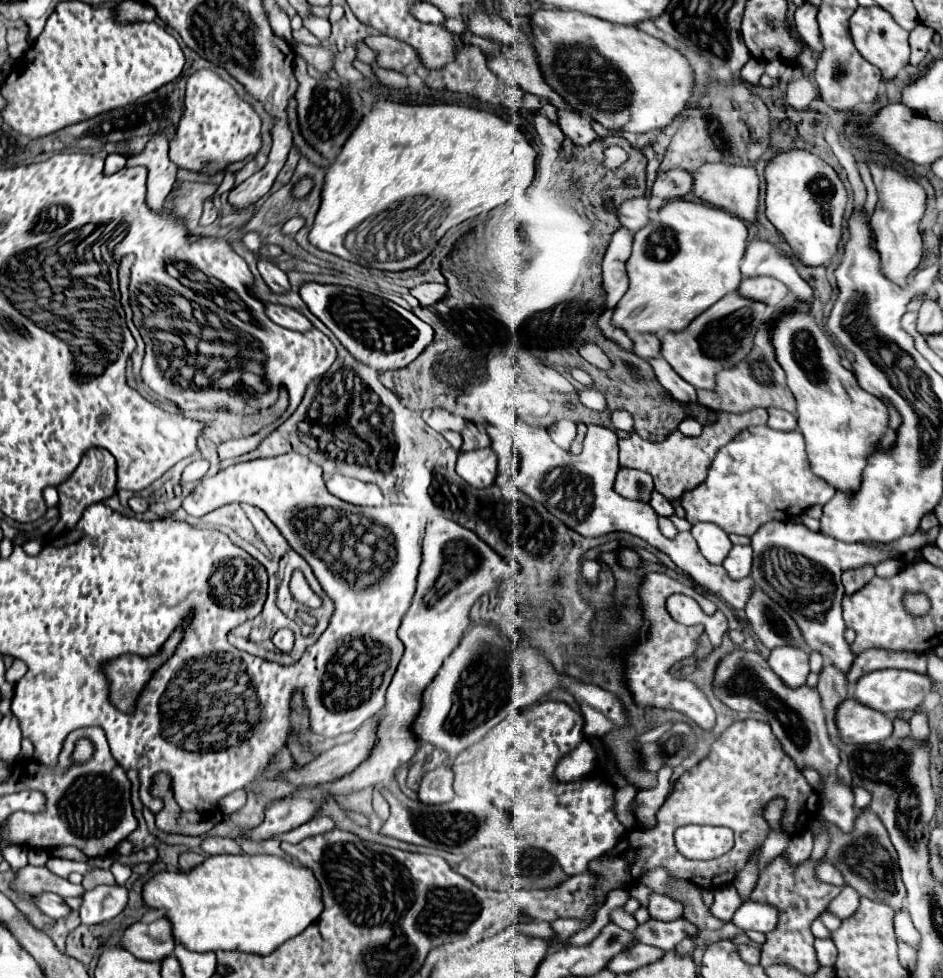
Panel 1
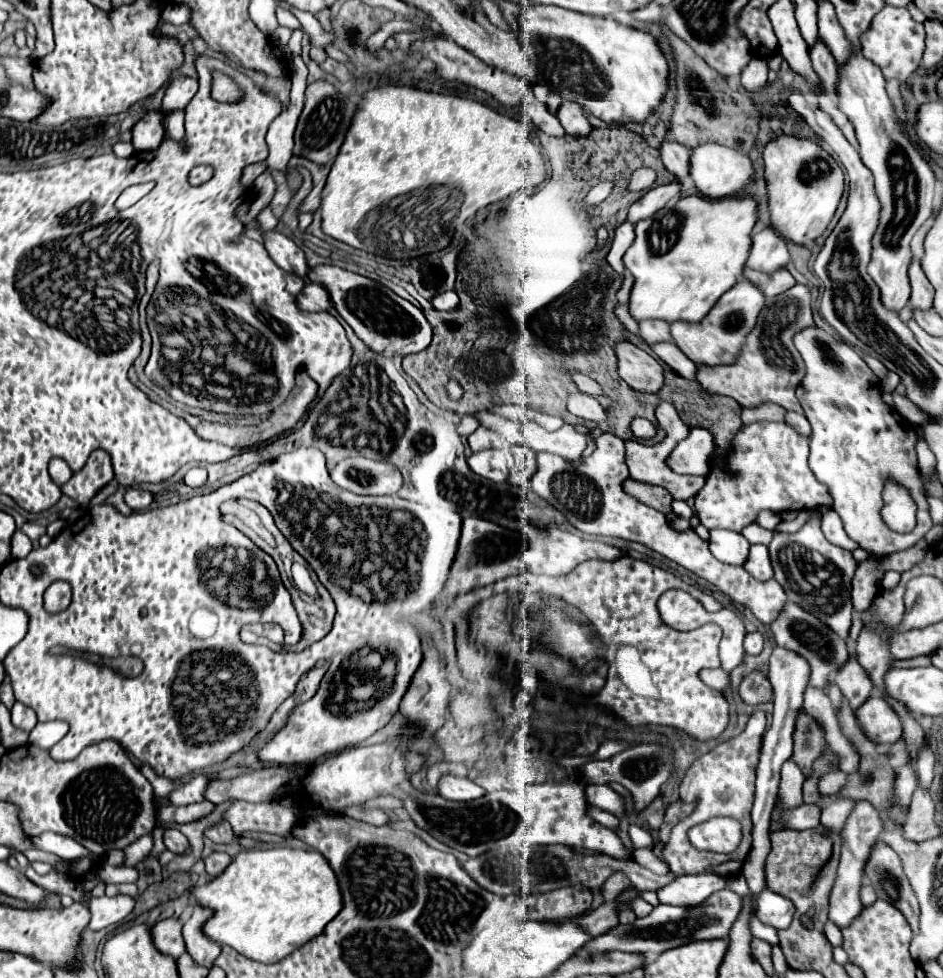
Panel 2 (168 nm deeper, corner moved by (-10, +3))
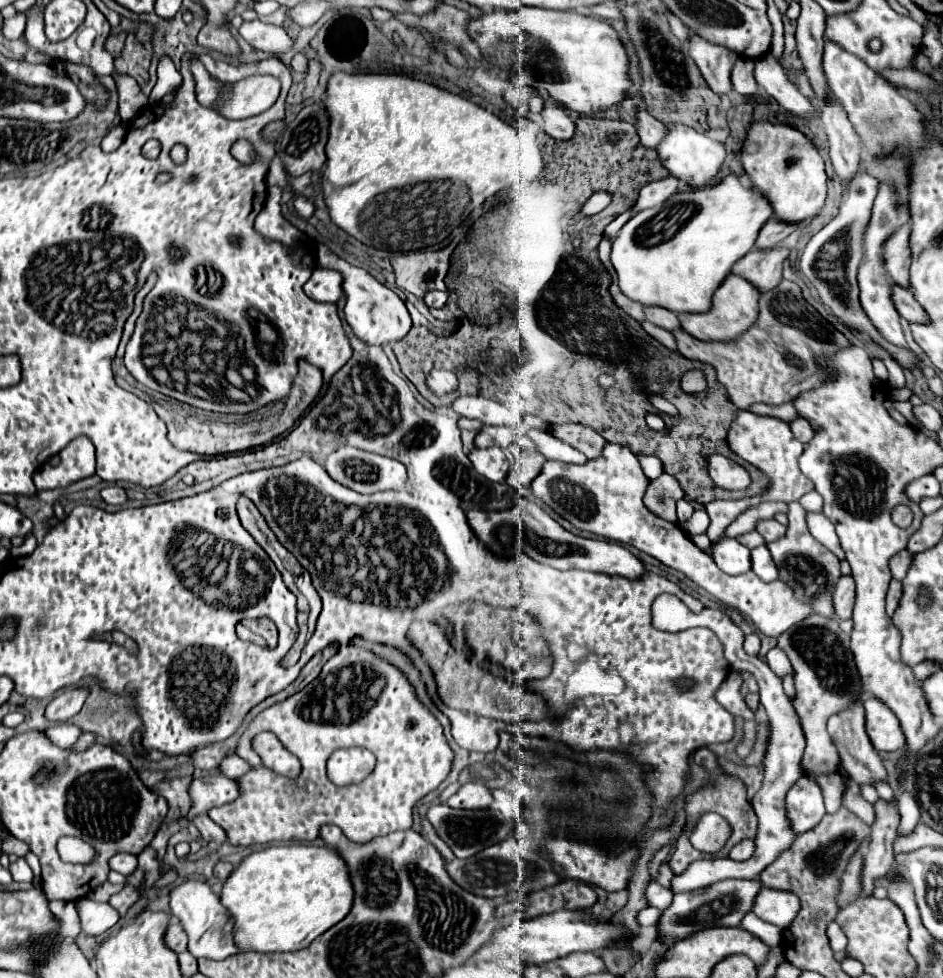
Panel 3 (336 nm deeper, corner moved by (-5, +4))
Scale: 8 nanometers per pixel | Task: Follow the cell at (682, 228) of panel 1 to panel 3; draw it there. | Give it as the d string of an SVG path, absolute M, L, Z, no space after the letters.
M728 174L718 184L692 188L672 194L664 204L638 212L622 230L612 246L612 264L618 272L620 290L642 306L662 306L672 312L708 312L712 294L730 274L734 262L754 248L758 232L774 210L764 194L754 188L744 188L738 176Z

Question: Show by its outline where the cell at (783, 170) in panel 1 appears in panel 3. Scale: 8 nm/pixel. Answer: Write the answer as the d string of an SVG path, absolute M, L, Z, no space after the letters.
M766 120L754 122L748 128L748 136L742 146L742 166L754 188L768 196L778 220L804 222L812 220L822 210L826 200L824 160L800 130Z

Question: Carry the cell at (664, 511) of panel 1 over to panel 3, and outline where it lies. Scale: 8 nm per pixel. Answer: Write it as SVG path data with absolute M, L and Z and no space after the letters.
M678 500L678 510L676 510L676 516L678 516L678 522L682 524L682 522L686 522L686 520L690 520L690 516L692 516L692 512L694 512L694 508L690 506L690 502L688 500Z

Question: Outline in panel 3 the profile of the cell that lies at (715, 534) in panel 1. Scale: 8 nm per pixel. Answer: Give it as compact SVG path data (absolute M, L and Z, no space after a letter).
M728 538L722 540L720 544L714 546L714 562L718 564L718 568L730 576L738 576L744 574L752 568L750 562L750 550L746 546L742 546L738 540Z

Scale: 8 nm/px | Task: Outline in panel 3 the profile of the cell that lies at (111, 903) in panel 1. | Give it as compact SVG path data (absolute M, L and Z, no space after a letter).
M82 898L80 902L76 902L76 912L82 920L82 932L90 936L104 934L120 920L118 912L110 904L94 902L90 898Z

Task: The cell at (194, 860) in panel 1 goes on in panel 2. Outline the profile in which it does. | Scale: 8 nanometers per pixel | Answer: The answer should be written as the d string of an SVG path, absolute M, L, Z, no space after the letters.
M211 853L205 859L205 869L211 877L217 877L219 873L223 873L223 869L231 863L231 857L227 853Z

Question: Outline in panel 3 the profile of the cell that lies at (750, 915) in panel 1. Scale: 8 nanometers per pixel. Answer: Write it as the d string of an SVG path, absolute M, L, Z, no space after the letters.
M762 888L754 900L752 912L760 920L786 930L792 924L794 916L798 914L798 908L800 908L800 900L794 892Z

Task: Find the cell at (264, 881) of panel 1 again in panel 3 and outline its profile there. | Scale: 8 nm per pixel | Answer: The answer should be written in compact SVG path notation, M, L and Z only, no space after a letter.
M282 844L252 852L224 882L222 904L236 920L236 940L244 950L256 952L294 952L310 946L328 928L344 920L354 902L350 872L342 856L326 846Z

